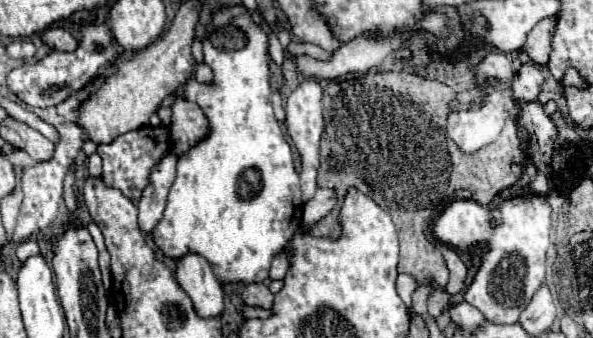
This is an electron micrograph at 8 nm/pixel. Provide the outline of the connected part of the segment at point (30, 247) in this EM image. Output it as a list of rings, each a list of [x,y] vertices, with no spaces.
[[[24,241],[24,243],[20,243],[18,245],[18,249],[16,249],[16,255],[18,255],[18,259],[24,263],[30,255],[38,255],[40,253],[40,249],[38,249],[38,243],[34,243],[34,241]]]

